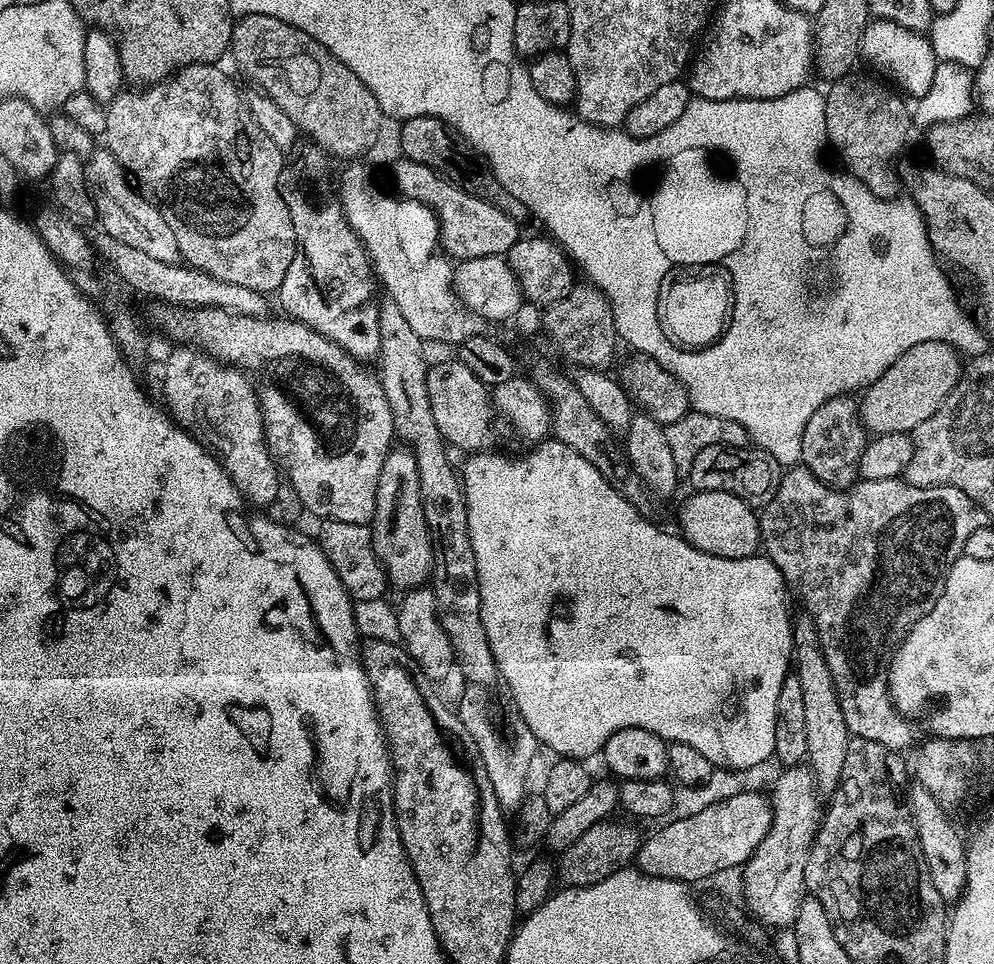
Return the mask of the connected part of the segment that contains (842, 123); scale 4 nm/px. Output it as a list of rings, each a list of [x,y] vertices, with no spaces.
[[[856,75],[835,81],[829,87],[832,89],[824,92],[828,144],[836,147],[837,154],[844,159],[843,167],[851,175],[879,196],[892,198],[902,188],[896,155],[903,150],[904,143],[908,140],[908,131],[913,131],[914,128],[910,104],[887,83]]]

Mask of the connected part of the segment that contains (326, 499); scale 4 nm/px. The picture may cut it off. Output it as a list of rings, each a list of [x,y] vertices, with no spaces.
[[[160,306],[156,312],[156,320],[160,323],[160,328],[168,340],[180,346],[191,346],[211,356],[213,360],[219,360],[221,364],[239,368],[245,373],[251,374],[250,379],[256,390],[256,397],[260,400],[260,414],[264,419],[264,439],[268,441],[268,453],[276,462],[276,467],[282,473],[283,479],[290,487],[296,491],[298,499],[304,503],[304,508],[308,512],[313,512],[316,516],[324,516],[328,520],[338,522],[354,522],[355,524],[368,524],[374,514],[376,505],[376,491],[378,490],[378,474],[382,474],[382,462],[386,462],[388,453],[393,451],[394,444],[394,418],[390,410],[390,402],[386,402],[386,394],[382,390],[379,379],[372,376],[363,368],[361,361],[355,356],[342,350],[330,338],[310,330],[297,320],[279,318],[280,320],[268,320],[267,315],[263,316],[241,316],[238,312],[227,312],[224,308],[214,307],[181,307],[181,306]]]

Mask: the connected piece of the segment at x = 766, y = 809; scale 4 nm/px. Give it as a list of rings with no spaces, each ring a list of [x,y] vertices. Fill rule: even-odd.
[[[736,792],[725,800],[716,800],[705,808],[697,810],[693,816],[684,816],[681,820],[669,819],[669,824],[661,823],[657,832],[645,835],[640,842],[640,849],[634,861],[635,867],[648,876],[657,876],[667,880],[678,880],[689,886],[695,885],[695,880],[708,880],[727,868],[739,869],[758,850],[758,842],[766,838],[772,825],[772,806],[767,795],[760,792]]]

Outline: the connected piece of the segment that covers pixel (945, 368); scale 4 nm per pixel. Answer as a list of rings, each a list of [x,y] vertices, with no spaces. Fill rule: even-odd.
[[[918,342],[918,346],[910,346],[882,378],[875,380],[869,388],[863,389],[864,401],[859,401],[858,413],[860,423],[869,433],[882,434],[911,434],[954,390],[960,381],[962,360],[955,348],[942,342]],[[960,359],[960,360],[959,360]]]

